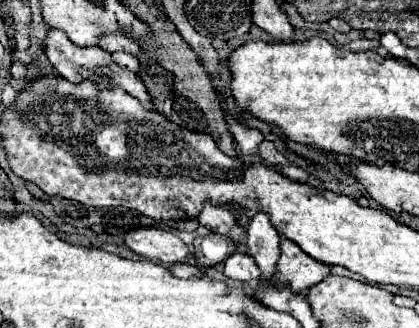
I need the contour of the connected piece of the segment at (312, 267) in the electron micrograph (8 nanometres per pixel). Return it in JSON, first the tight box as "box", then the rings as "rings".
{"box":[274,238,330,292],"rings":[[[282,238],[280,240],[280,260],[276,262],[276,274],[274,284],[276,286],[288,286],[292,292],[302,292],[318,284],[330,274],[330,266],[310,258],[304,254],[294,242]]]}

